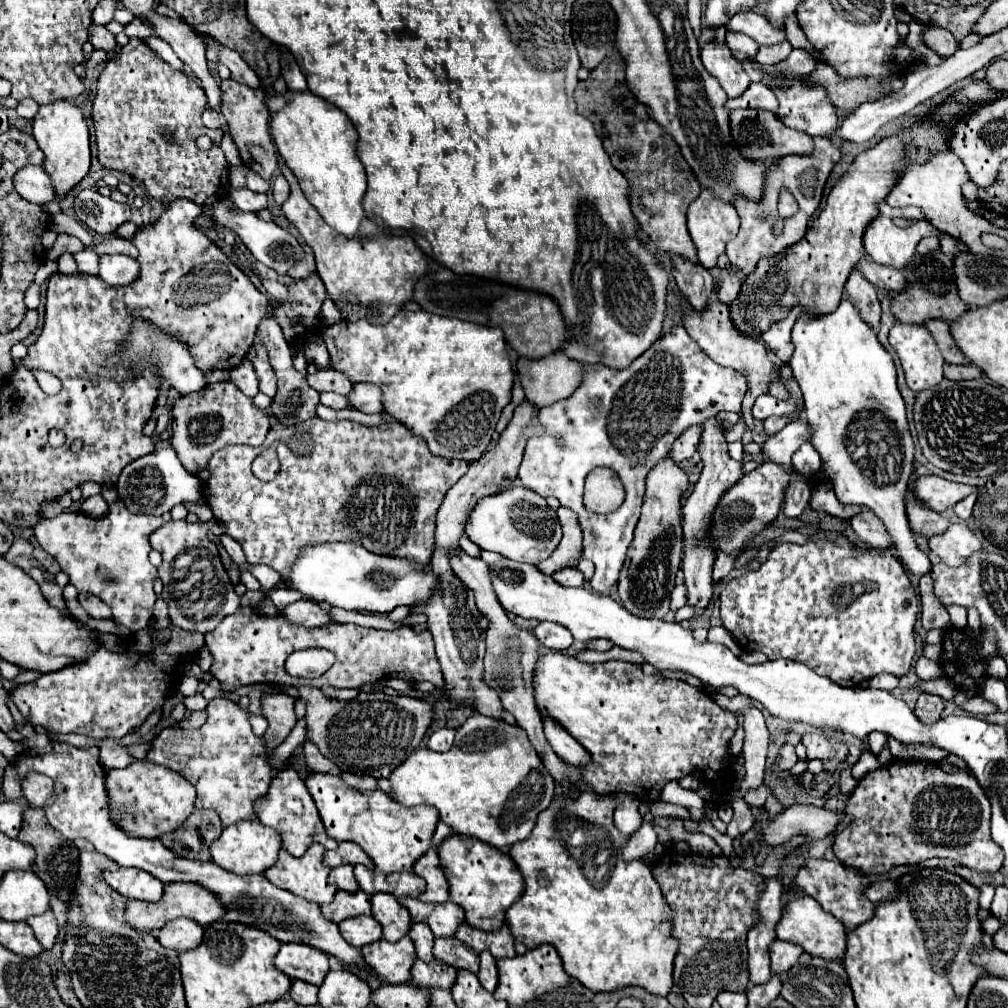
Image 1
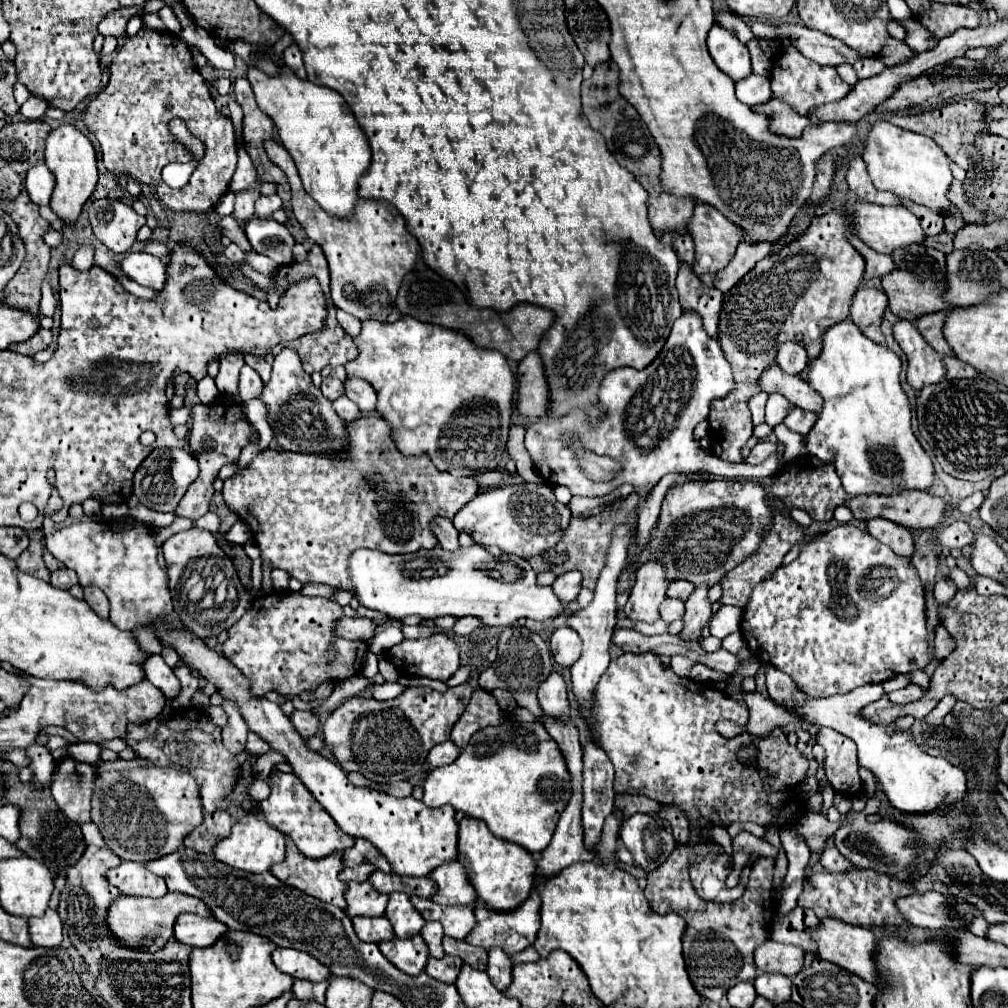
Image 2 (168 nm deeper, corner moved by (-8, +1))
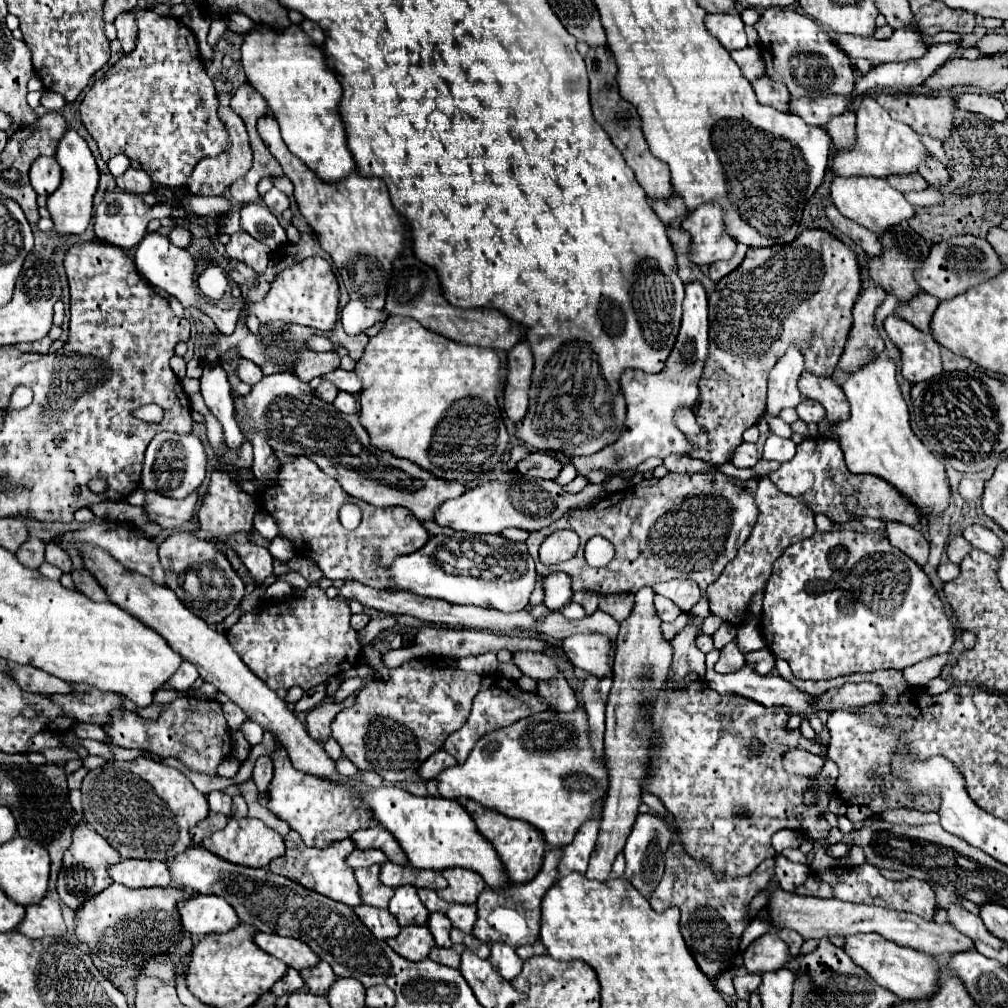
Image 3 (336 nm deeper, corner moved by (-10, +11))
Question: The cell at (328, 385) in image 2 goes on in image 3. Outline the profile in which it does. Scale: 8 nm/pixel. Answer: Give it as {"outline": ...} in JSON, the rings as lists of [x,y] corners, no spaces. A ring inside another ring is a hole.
{"outline":[[[321,379],[321,383],[319,383],[319,387],[313,391],[321,401],[327,401],[327,403],[333,403],[333,399],[337,397],[337,389],[335,389],[335,385],[333,383],[327,383],[327,379]]]}

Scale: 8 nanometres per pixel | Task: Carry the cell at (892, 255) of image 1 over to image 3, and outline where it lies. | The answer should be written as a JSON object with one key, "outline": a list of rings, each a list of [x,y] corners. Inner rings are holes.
{"outline":[[[833,177],[831,201],[847,219],[853,219],[855,223],[863,225],[865,229],[869,229],[877,235],[883,233],[887,227],[907,221],[907,219],[911,219],[911,215],[915,215],[913,205],[909,205],[905,201],[903,193],[893,189],[887,183],[887,179],[879,179],[879,177],[849,177],[849,179]]]}

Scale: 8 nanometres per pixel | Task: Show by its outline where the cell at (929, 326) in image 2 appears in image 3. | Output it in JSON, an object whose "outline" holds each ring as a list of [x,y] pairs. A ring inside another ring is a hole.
{"outline":[[[919,291],[913,299],[899,303],[899,307],[895,309],[895,315],[909,321],[919,331],[931,331],[929,321],[933,317],[937,305],[939,305],[939,299],[935,299],[933,295],[927,295],[925,291]]]}

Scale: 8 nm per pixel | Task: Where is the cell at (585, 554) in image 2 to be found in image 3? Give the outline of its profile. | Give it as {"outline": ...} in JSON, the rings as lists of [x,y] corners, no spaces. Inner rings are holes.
{"outline":[[[669,473],[657,483],[631,485],[623,491],[605,495],[595,505],[571,509],[549,527],[533,531],[525,543],[535,559],[537,573],[567,573],[571,577],[573,593],[637,593],[645,585],[669,579],[691,579],[705,591],[737,555],[757,521],[757,507],[753,501],[755,483],[757,479],[741,481],[723,473]],[[559,529],[571,529],[579,535],[579,551],[565,563],[545,567],[541,561],[537,561],[539,545],[545,537]],[[595,535],[601,535],[615,545],[615,559],[601,569],[589,567],[583,557],[585,543]]]}

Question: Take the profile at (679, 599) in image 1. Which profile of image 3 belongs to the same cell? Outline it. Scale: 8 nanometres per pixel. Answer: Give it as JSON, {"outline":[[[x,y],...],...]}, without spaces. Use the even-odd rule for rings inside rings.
{"outline":[[[655,597],[655,613],[661,621],[665,623],[671,623],[681,611],[675,607],[675,603],[671,603],[669,599],[661,599],[661,597]]]}

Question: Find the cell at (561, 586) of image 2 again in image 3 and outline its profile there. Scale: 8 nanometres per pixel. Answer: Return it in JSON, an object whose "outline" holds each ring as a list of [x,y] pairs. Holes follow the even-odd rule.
{"outline":[[[551,573],[543,579],[543,591],[545,591],[545,607],[549,611],[557,611],[565,607],[571,601],[571,577],[563,573]]]}

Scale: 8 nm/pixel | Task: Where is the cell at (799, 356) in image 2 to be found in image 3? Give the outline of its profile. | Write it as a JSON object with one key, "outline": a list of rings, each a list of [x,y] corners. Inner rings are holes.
{"outline":[[[789,349],[769,375],[769,393],[767,393],[767,413],[777,417],[785,407],[797,407],[801,403],[801,393],[797,381],[803,371],[803,355],[799,349]]]}

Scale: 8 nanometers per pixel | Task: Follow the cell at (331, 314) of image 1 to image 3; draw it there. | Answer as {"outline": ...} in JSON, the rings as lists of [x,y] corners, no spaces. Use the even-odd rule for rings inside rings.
{"outline":[[[349,301],[347,307],[341,311],[341,323],[345,333],[357,335],[363,333],[365,329],[373,327],[375,323],[383,321],[383,313],[365,307],[361,301]]]}

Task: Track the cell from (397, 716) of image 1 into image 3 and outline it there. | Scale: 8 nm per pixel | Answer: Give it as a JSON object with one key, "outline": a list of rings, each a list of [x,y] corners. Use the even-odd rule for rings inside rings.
{"outline":[[[425,657],[425,659],[411,659],[401,667],[389,669],[383,663],[375,665],[377,675],[365,683],[359,691],[357,701],[353,707],[339,711],[331,729],[333,739],[341,745],[343,755],[357,765],[361,771],[375,771],[387,783],[401,783],[415,777],[423,761],[439,751],[445,739],[463,727],[471,713],[473,697],[479,691],[481,675],[461,671],[453,667],[453,659],[447,657]]]}

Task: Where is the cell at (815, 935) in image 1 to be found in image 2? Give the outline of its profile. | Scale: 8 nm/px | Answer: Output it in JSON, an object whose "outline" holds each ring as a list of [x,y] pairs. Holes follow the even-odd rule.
{"outline":[[[823,917],[819,925],[811,931],[811,939],[817,943],[819,957],[825,961],[831,961],[835,965],[841,965],[843,969],[849,969],[851,973],[857,973],[859,977],[865,977],[865,981],[875,983],[875,965],[873,965],[873,951],[877,937],[869,929],[861,929],[857,925],[845,923],[835,917]]]}

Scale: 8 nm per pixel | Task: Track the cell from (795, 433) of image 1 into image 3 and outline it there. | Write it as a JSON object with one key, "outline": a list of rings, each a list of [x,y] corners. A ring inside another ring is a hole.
{"outline":[[[741,443],[741,447],[735,449],[731,463],[739,469],[747,469],[753,467],[757,463],[757,447],[753,443]]]}

